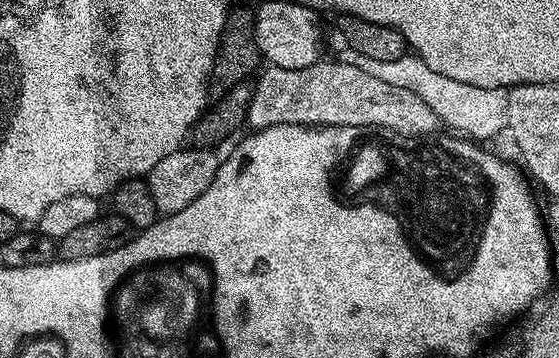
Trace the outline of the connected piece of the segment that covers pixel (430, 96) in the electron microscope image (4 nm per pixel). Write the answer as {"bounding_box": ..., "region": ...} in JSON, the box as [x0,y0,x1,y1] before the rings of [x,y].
{"bounding_box":[338,46,508,142],"region":[[[344,46],[341,49],[338,56],[343,63],[358,66],[358,70],[366,70],[366,74],[374,74],[378,78],[382,78],[382,82],[390,82],[390,86],[402,86],[406,90],[411,90],[413,94],[418,94],[418,98],[422,98],[422,102],[426,102],[426,106],[430,106],[430,110],[434,110],[437,121],[443,127],[445,124],[446,127],[453,128],[456,131],[453,133],[463,134],[476,142],[488,142],[484,140],[498,135],[500,131],[503,133],[507,127],[508,94],[503,88],[466,86],[466,82],[454,82],[454,78],[446,78],[446,74],[434,74],[434,70],[430,70],[430,66],[426,66],[426,62],[415,54],[405,54],[395,62],[374,62],[374,58],[366,58],[366,54],[358,54],[358,50],[353,48]]]}

